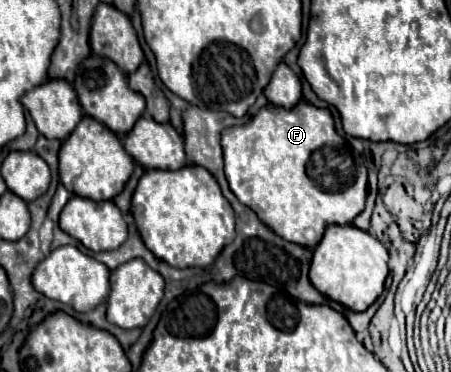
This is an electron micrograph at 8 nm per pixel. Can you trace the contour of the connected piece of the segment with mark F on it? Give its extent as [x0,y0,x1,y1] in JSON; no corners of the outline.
[221,101,367,249]

